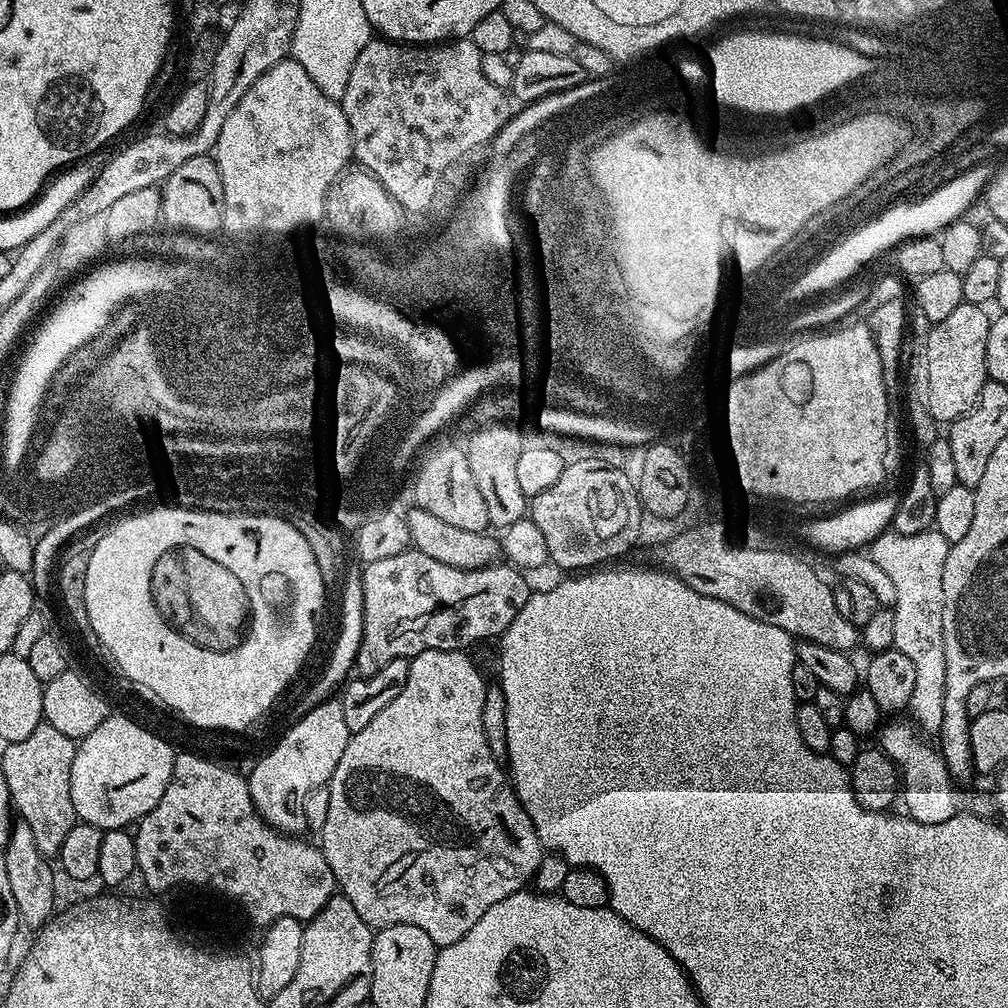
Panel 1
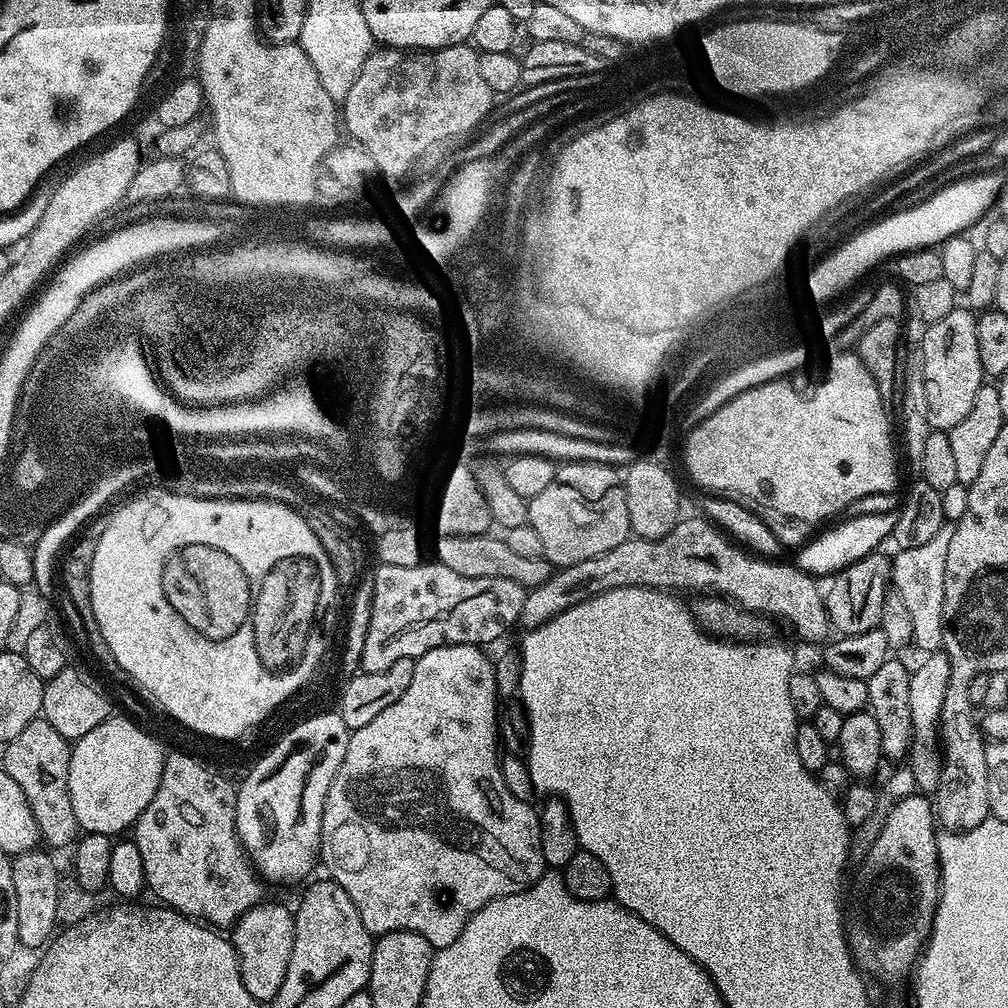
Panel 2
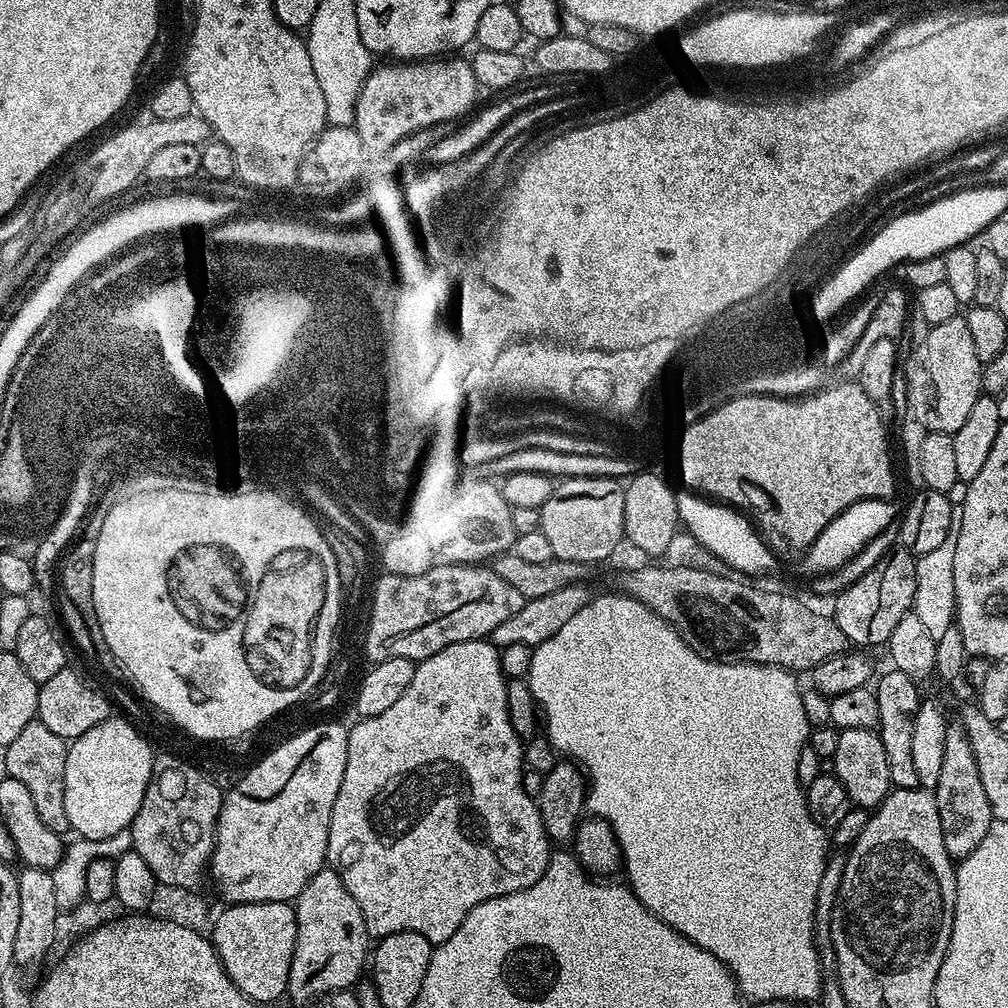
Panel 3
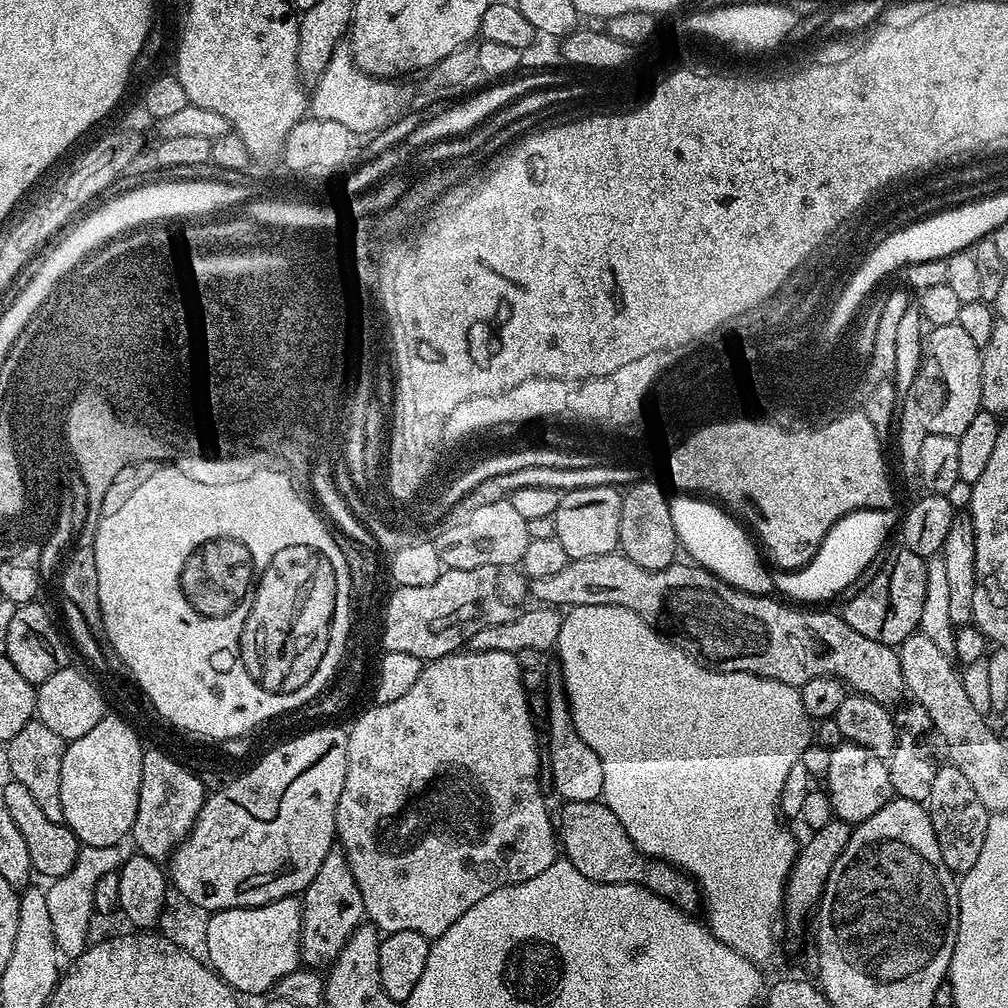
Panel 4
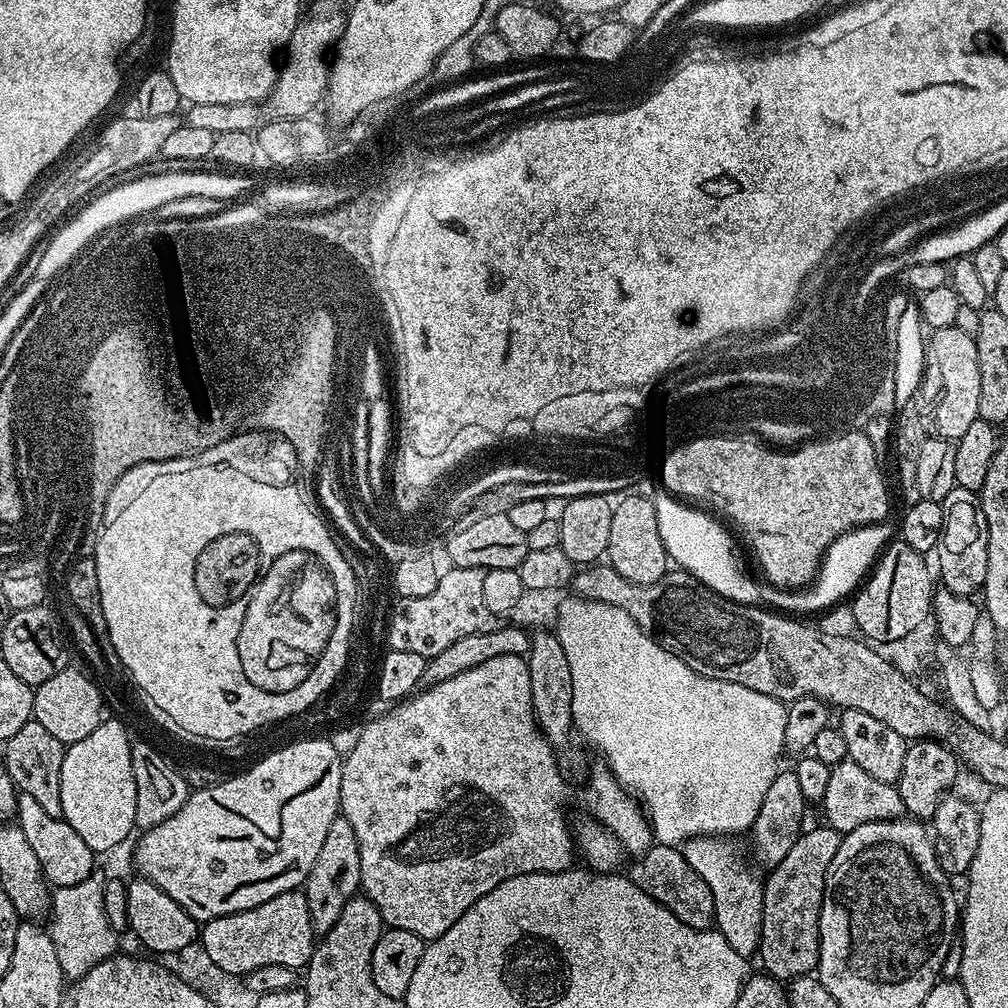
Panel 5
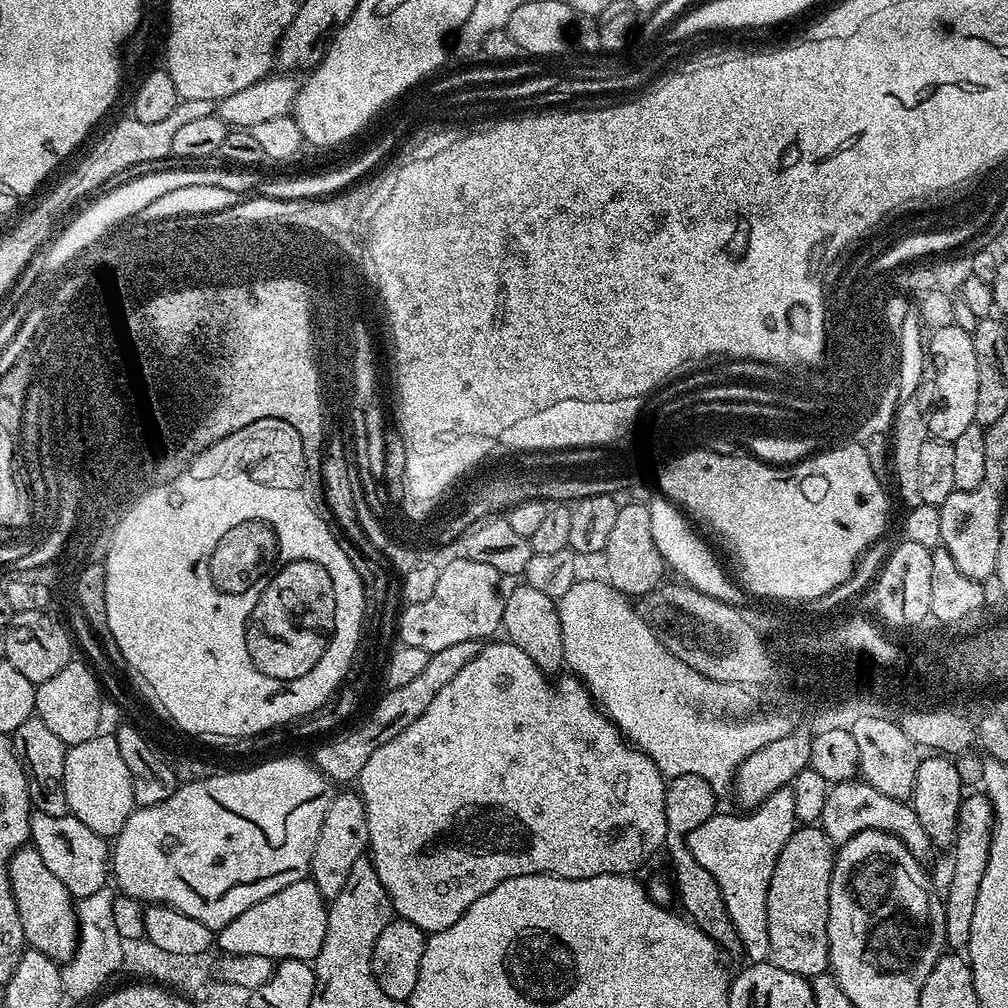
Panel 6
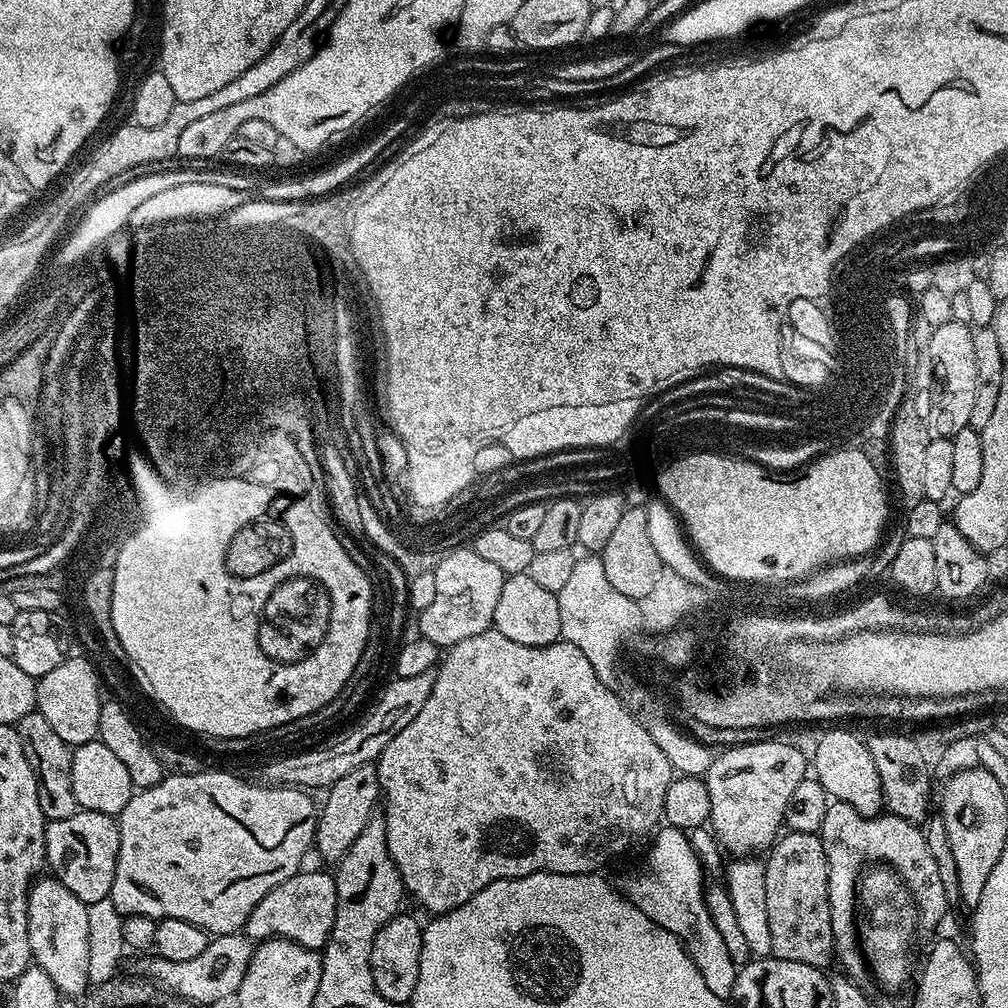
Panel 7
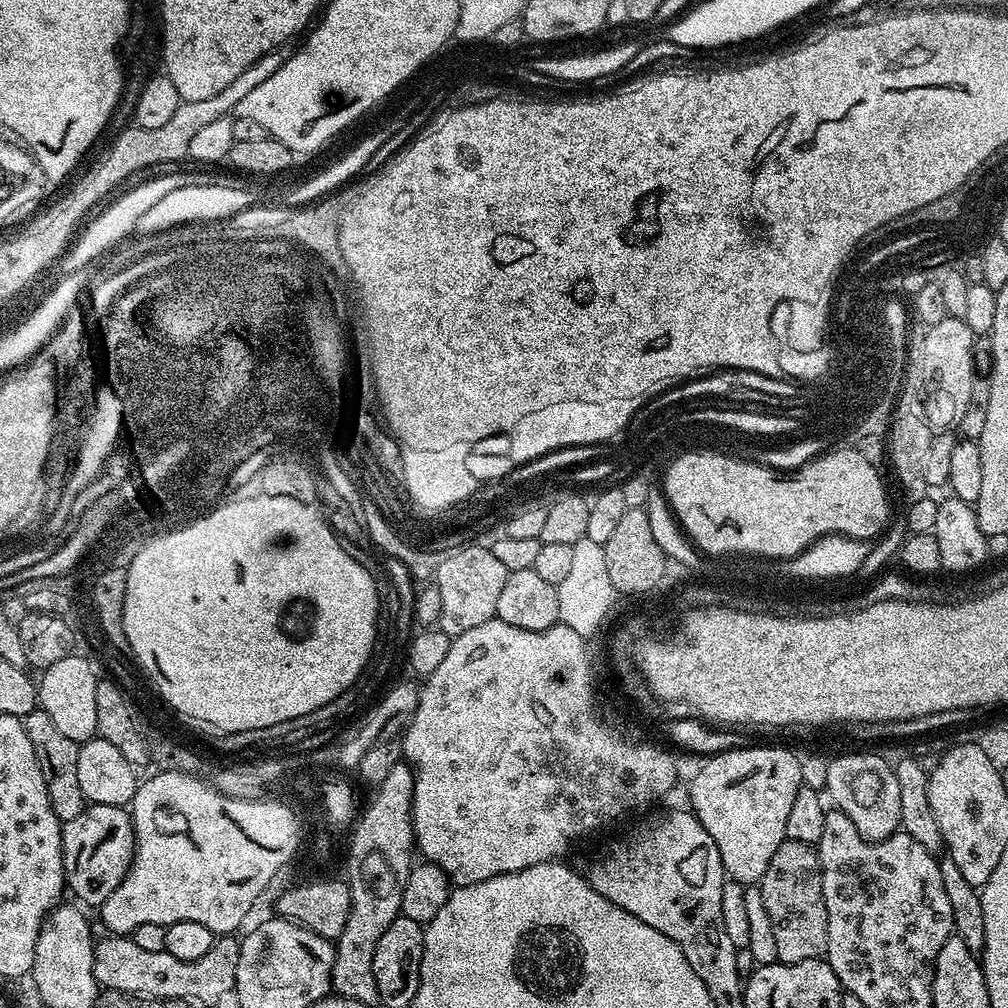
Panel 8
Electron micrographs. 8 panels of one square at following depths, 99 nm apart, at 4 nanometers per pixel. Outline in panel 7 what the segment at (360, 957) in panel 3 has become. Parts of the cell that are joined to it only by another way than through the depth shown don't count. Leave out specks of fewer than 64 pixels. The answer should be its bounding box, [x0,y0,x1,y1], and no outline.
[314,763,382,866]

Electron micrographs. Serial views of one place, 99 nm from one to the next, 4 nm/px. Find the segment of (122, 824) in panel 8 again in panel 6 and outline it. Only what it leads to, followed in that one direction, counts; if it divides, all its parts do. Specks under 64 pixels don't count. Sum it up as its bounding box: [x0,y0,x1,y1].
[31,811,110,898]

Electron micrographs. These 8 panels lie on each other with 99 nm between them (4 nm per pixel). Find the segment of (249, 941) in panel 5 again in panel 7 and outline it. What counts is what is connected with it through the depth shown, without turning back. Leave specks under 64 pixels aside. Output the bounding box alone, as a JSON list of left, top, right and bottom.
[243,871,338,949]

